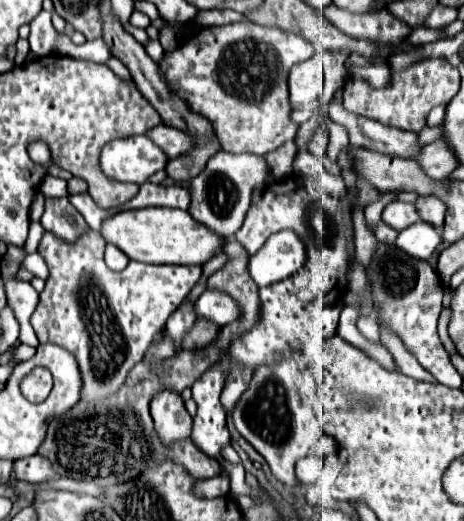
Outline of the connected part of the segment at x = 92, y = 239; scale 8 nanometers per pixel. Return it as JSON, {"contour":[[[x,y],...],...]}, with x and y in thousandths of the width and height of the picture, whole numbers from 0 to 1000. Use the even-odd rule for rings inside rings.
{"contour":[[[97,445],[84,480],[106,507],[110,530],[97,545],[97,557],[84,564],[84,587],[67,607],[67,626],[88,660],[123,660],[157,676],[170,714],[175,714],[175,768],[183,772],[213,772],[269,733],[269,722],[282,706],[308,691],[317,668],[330,660],[334,641],[356,626],[360,610],[386,591],[386,583],[403,572],[412,553],[433,534],[433,511],[364,511],[364,507],[308,507],[308,503],[278,503],[269,518],[244,522],[222,503],[226,461],[209,445],[183,449],[166,468],[140,468],[136,461],[119,457],[114,449]]]}

